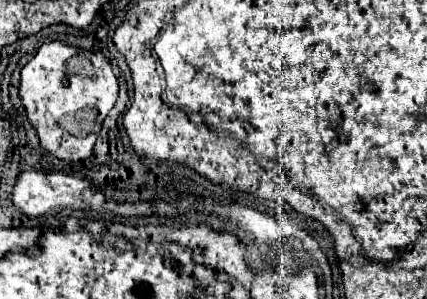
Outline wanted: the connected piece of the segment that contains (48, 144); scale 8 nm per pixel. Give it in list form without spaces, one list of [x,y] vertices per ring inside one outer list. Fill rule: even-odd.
[[[52,41],[52,43],[44,43],[38,49],[36,57],[32,61],[28,61],[26,67],[22,69],[20,97],[26,107],[28,119],[40,137],[40,145],[48,153],[52,153],[54,157],[64,159],[64,161],[88,159],[92,153],[92,143],[96,143],[96,137],[102,129],[102,123],[104,123],[108,111],[116,103],[118,79],[112,69],[112,63],[104,55],[66,45],[62,41]]]

